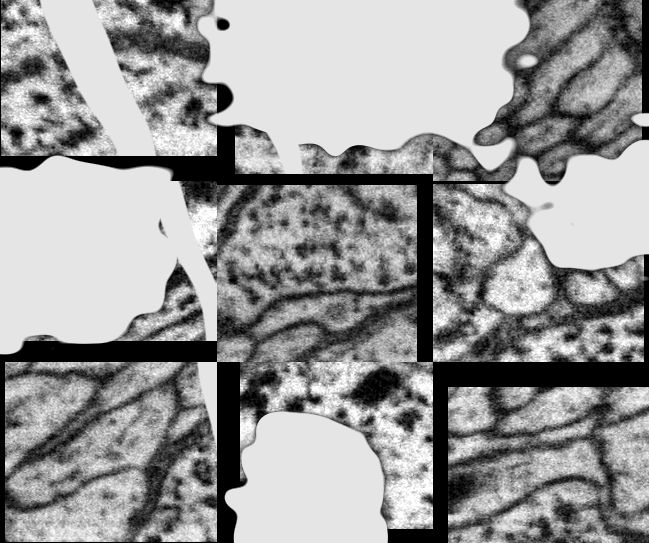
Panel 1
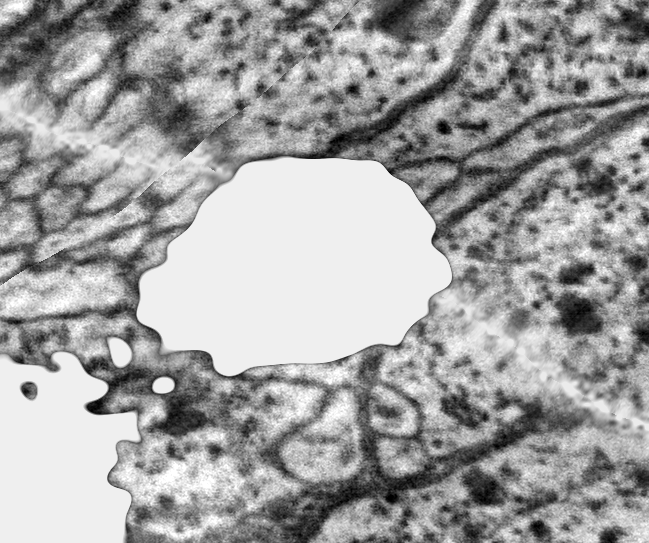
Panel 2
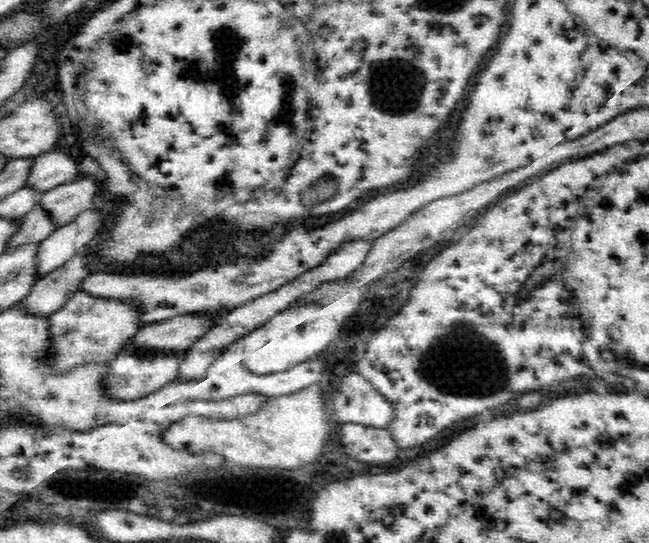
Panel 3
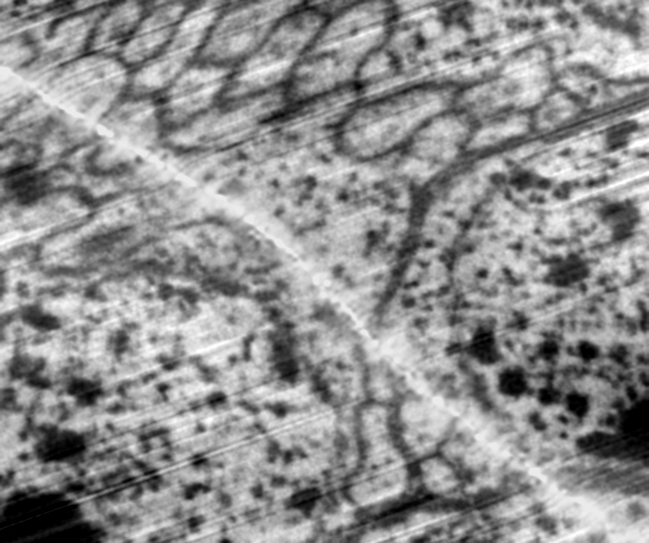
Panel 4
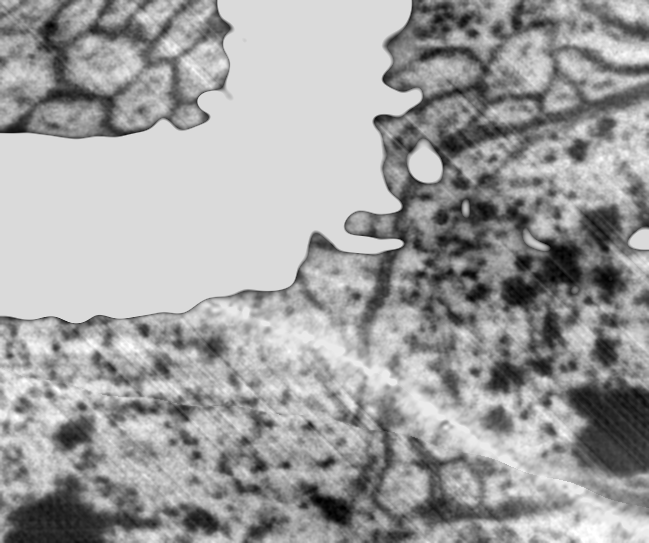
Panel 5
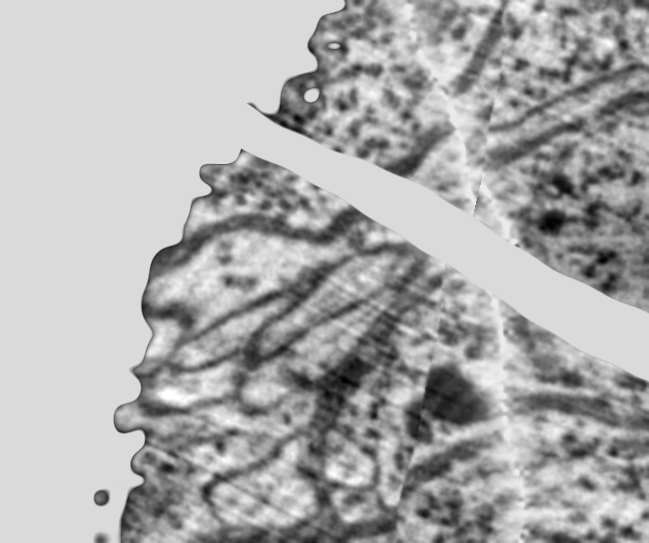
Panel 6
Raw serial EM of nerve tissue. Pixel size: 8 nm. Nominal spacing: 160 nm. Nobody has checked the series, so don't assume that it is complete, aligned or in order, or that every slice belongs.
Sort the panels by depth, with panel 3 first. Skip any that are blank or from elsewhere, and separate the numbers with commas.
3, 6, 2, 1, 4, 5

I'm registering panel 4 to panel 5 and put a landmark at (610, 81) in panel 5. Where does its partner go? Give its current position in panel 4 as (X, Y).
(624, 83)

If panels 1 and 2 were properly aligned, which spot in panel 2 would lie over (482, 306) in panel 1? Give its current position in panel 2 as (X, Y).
(306, 478)

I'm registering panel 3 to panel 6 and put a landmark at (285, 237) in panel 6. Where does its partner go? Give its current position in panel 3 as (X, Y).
(273, 213)

